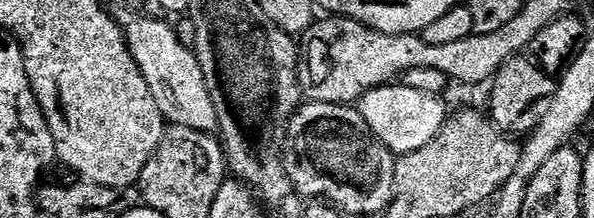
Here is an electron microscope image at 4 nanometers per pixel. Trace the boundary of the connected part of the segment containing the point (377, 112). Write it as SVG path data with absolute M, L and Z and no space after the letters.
M402 85L375 87L363 96L357 109L365 117L369 129L396 156L413 153L421 149L421 145L429 145L433 137L443 127L445 110L442 98L426 95L417 89L409 89Z

